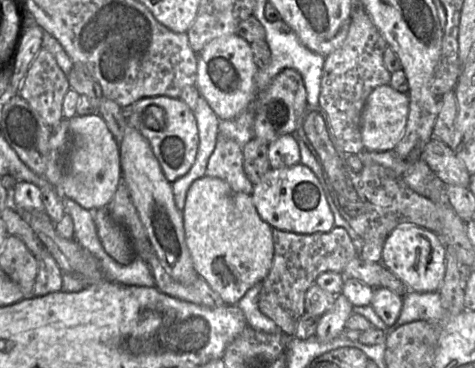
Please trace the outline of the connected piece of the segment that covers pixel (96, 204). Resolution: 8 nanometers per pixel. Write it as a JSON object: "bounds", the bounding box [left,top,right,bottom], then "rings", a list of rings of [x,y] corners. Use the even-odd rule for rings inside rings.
{"bounds":[53,113,120,210],"rings":[[[98,113],[75,115],[68,120],[72,136],[72,148],[69,163],[56,186],[53,186],[63,198],[71,198],[87,210],[107,208],[120,181],[119,145],[108,126]]]}

